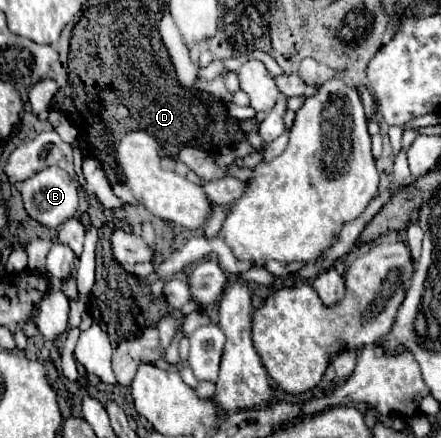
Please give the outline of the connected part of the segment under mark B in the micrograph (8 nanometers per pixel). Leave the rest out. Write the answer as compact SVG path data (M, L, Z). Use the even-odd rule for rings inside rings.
M50 167L22 183L26 213L46 225L60 227L78 209L78 187L64 169Z

